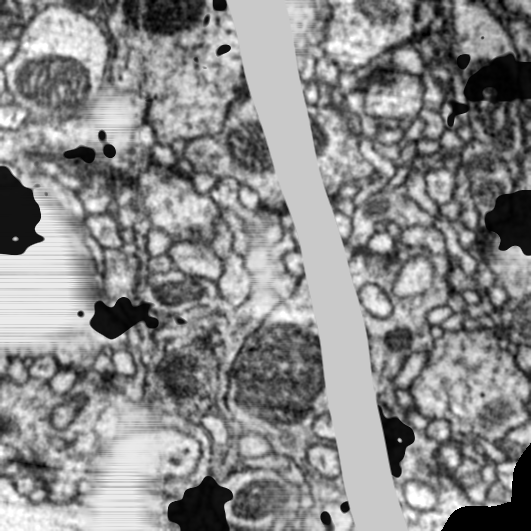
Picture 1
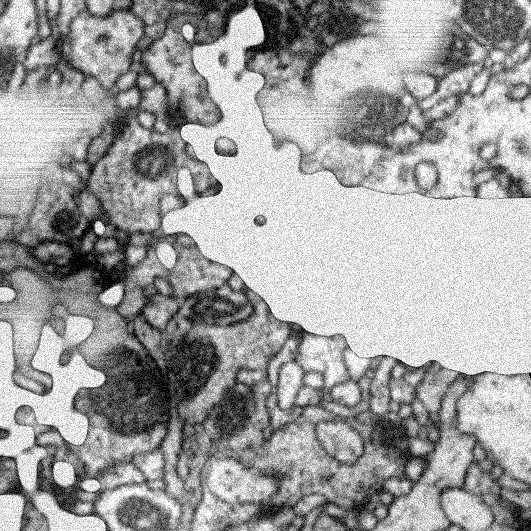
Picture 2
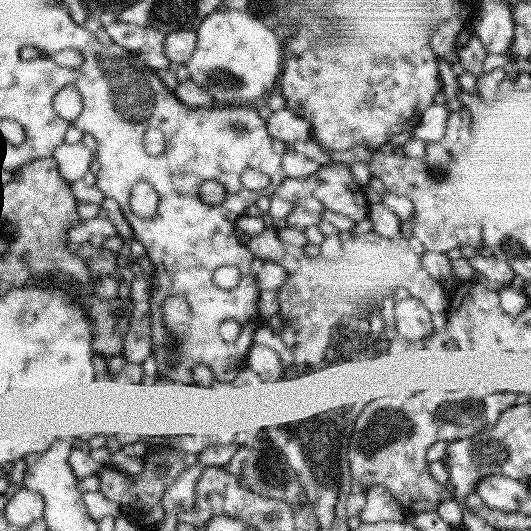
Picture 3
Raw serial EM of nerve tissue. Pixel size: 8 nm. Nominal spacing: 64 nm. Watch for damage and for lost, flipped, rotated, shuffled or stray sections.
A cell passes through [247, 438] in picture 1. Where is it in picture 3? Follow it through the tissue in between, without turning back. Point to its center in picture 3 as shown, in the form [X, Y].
[356, 501]

